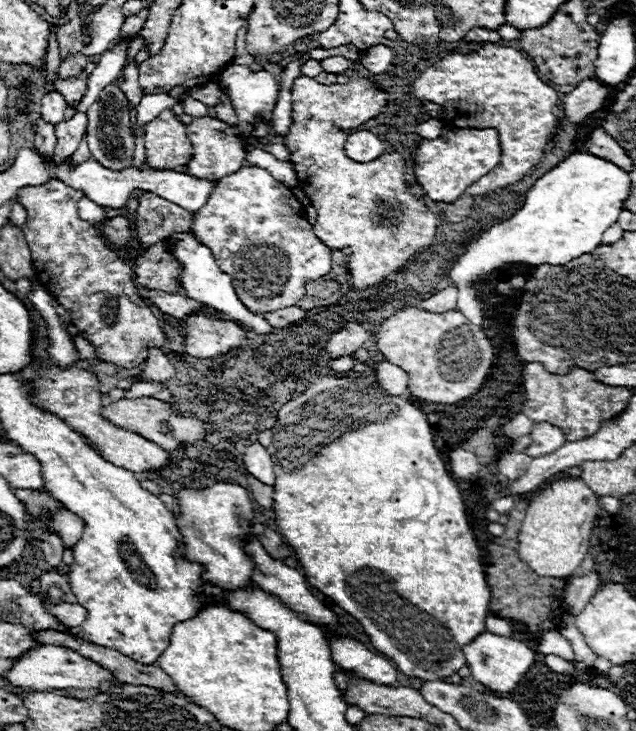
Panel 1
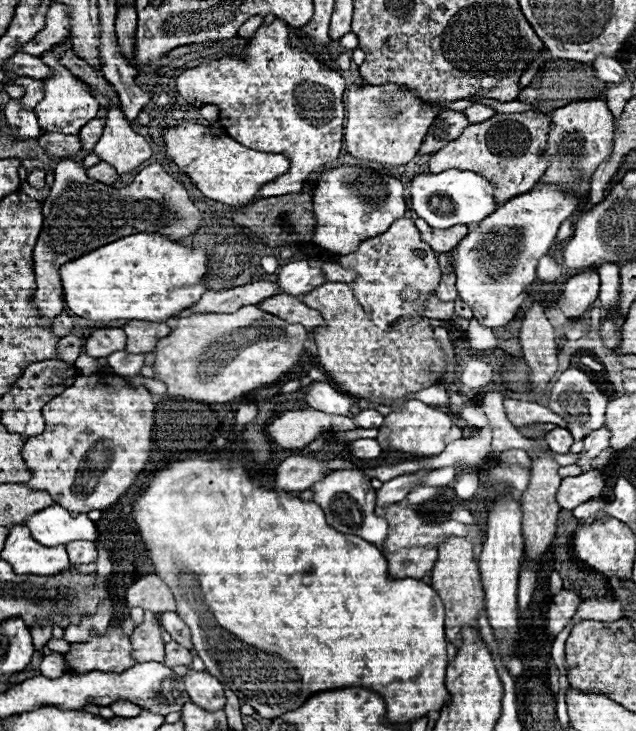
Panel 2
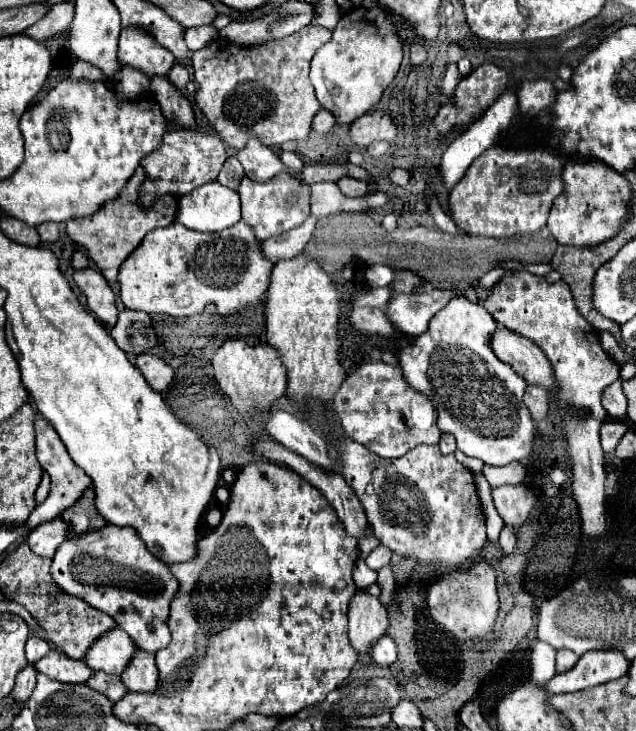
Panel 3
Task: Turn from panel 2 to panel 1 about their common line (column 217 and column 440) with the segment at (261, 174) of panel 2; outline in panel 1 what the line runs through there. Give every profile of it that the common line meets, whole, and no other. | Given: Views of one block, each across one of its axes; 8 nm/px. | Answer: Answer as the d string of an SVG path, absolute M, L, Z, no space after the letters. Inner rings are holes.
M442 128L442 134L434 140L422 140L420 148L416 152L416 166L414 166L414 176L418 184L426 190L428 198L438 200L438 202L456 202L470 184L480 180L484 174L494 170L500 164L500 136L494 128Z

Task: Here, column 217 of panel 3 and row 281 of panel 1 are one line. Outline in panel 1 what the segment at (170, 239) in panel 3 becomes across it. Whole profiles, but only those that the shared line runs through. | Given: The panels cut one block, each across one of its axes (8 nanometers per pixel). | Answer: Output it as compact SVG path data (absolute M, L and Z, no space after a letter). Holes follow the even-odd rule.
M242 166L238 172L216 182L206 206L194 214L192 234L198 234L198 240L206 242L206 246L214 250L218 266L230 274L242 304L258 314L294 306L298 298L304 298L306 282L326 276L332 270L332 252L314 236L312 224L306 220L306 208L294 198L288 186L274 180L268 170L258 166Z

